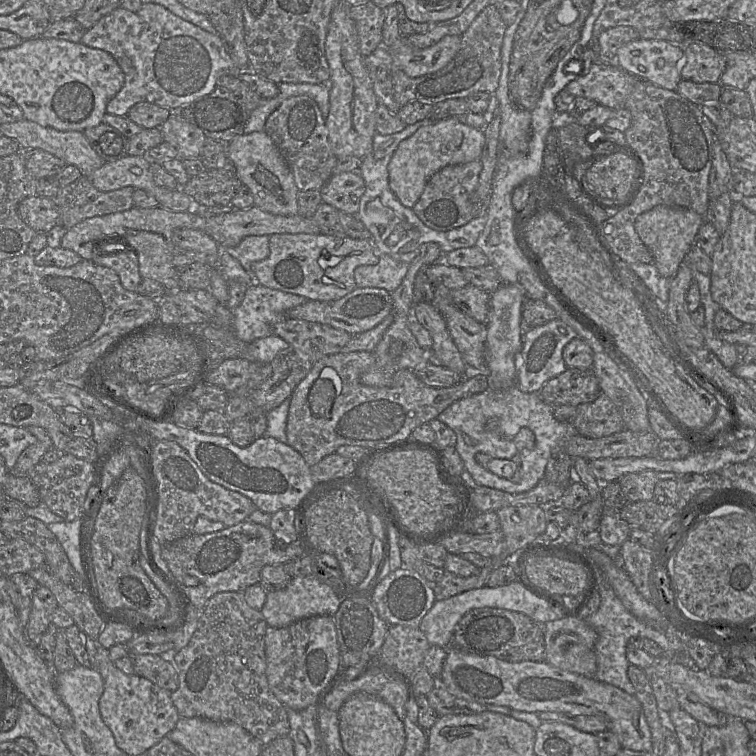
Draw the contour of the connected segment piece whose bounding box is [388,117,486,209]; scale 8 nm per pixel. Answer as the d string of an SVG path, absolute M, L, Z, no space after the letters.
M447 118L420 127L397 147L388 164L389 187L401 204L413 209L428 180L439 170L450 165L466 164L480 159L486 141L485 133L470 127L457 118Z

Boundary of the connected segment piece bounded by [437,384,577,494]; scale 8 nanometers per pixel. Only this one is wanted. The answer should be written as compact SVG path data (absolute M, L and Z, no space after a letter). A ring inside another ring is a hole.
M517 384L507 389L487 389L482 393L460 399L443 412L437 419L446 424L456 434L456 450L464 463L465 480L470 486L482 486L519 494L533 489L543 478L546 466L556 449L563 448L564 443L577 434L573 424L555 419L554 406L545 403L538 393L524 393ZM522 428L530 429L535 435L532 449L518 450L514 443L516 434ZM482 452L492 459L513 460L521 470L521 480L513 483L497 476L479 464L475 456Z

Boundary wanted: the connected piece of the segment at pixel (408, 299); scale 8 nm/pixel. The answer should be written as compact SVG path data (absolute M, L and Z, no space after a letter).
M429 242L420 247L420 254L409 265L408 272L401 285L391 293L393 299L393 322L386 330L382 339L379 341L373 355L375 363L361 375L360 381L363 385L383 387L389 385L393 376L401 369L414 370L417 366L422 365L429 358L428 351L421 348L409 329L413 309L413 292L414 283L417 274L425 271L429 266L437 263L445 256L437 243Z

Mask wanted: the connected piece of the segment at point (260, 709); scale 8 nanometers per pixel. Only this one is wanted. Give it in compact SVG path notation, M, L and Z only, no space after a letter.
M220 592L207 601L199 611L197 628L187 646L169 656L178 672L178 687L170 697L181 718L236 723L264 746L289 735L287 708L273 694L266 677L264 637L267 627L261 612L247 604L243 592Z

